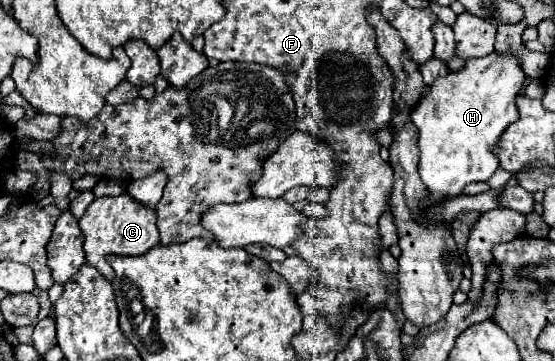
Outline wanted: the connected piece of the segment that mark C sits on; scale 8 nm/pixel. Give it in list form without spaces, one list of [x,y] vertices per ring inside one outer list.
[[[121,193],[117,197],[97,197],[89,207],[87,213],[79,219],[81,231],[85,235],[85,255],[87,263],[97,267],[101,275],[105,275],[107,281],[113,279],[113,269],[105,261],[107,255],[143,255],[151,247],[159,243],[159,231],[157,231],[157,217],[155,209],[143,209],[143,205],[135,205],[127,193]]]

